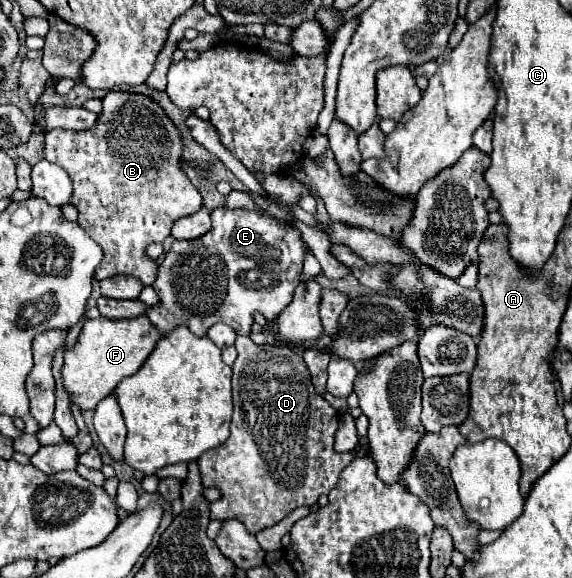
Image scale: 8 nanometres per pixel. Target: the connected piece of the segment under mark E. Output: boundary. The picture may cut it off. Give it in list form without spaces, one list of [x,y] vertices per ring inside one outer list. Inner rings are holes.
[[[214,209],[212,229],[204,237],[194,241],[174,241],[172,249],[166,253],[152,285],[160,297],[160,303],[146,309],[146,317],[162,335],[184,323],[194,335],[202,337],[214,323],[220,321],[230,325],[236,333],[248,335],[254,323],[252,315],[256,311],[260,311],[268,321],[274,321],[278,313],[292,301],[294,289],[300,285],[298,277],[302,273],[306,249],[308,247],[302,241],[302,235],[290,221],[280,221],[248,209]]]

